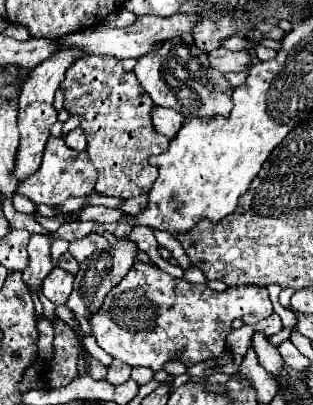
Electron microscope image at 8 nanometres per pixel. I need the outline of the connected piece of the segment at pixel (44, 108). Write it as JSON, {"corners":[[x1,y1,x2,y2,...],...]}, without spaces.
{"corners":[[60,47,60,51,54,51,48,61,44,59,44,63,36,65,30,75,28,81,22,83,20,89,20,111,18,111,18,129,20,129,20,145,18,145,18,153,16,153,16,179,18,185,22,183,22,179,28,179,30,175,34,175,40,169,40,161,42,161,42,153,44,153,44,145,46,139,50,137,50,127,56,123,56,111,54,111,54,93,60,87,60,83,64,81,64,73,66,69,84,55,84,51,80,51,80,47]]}

